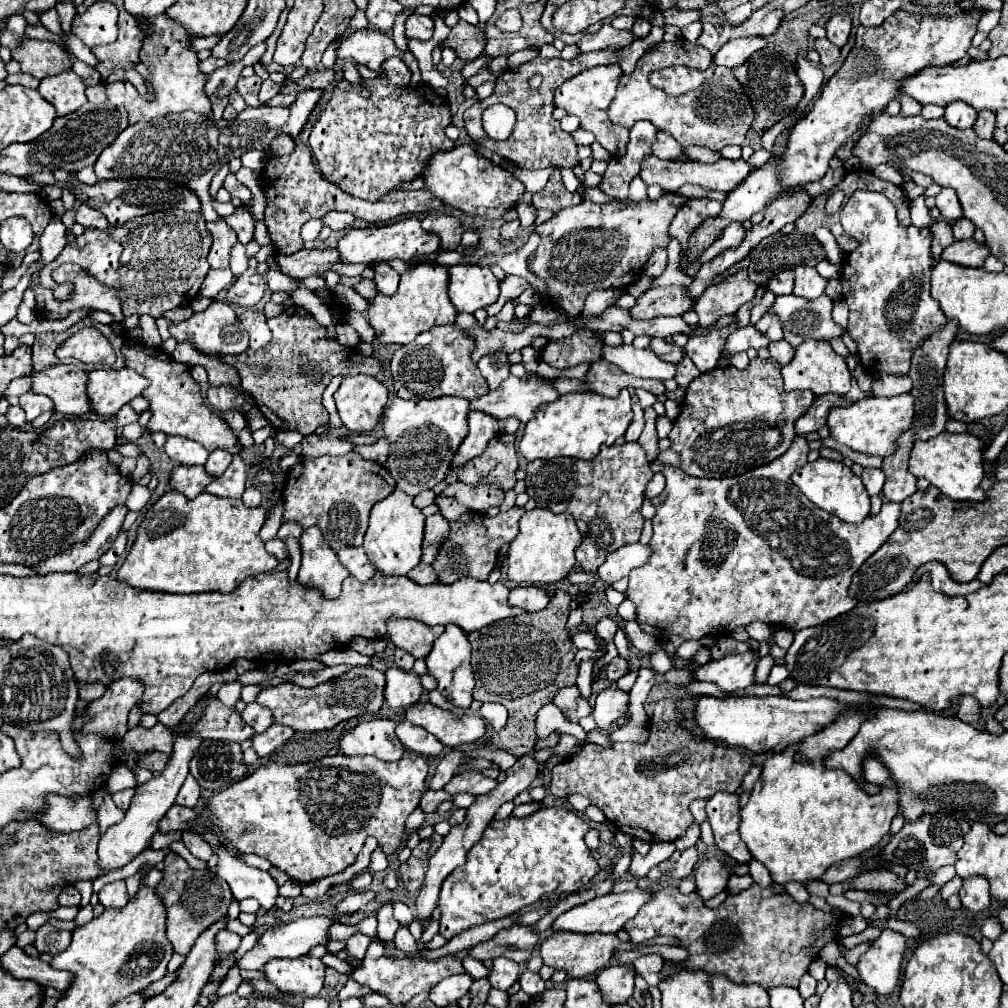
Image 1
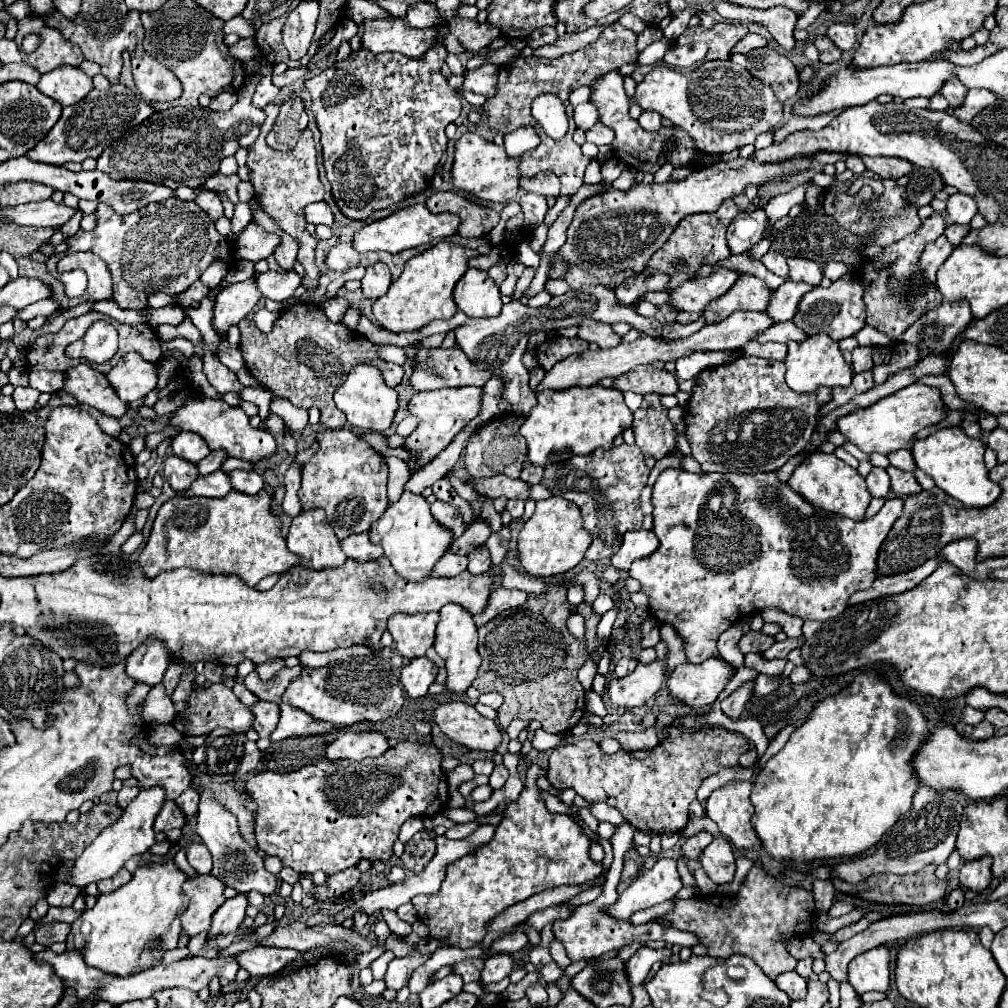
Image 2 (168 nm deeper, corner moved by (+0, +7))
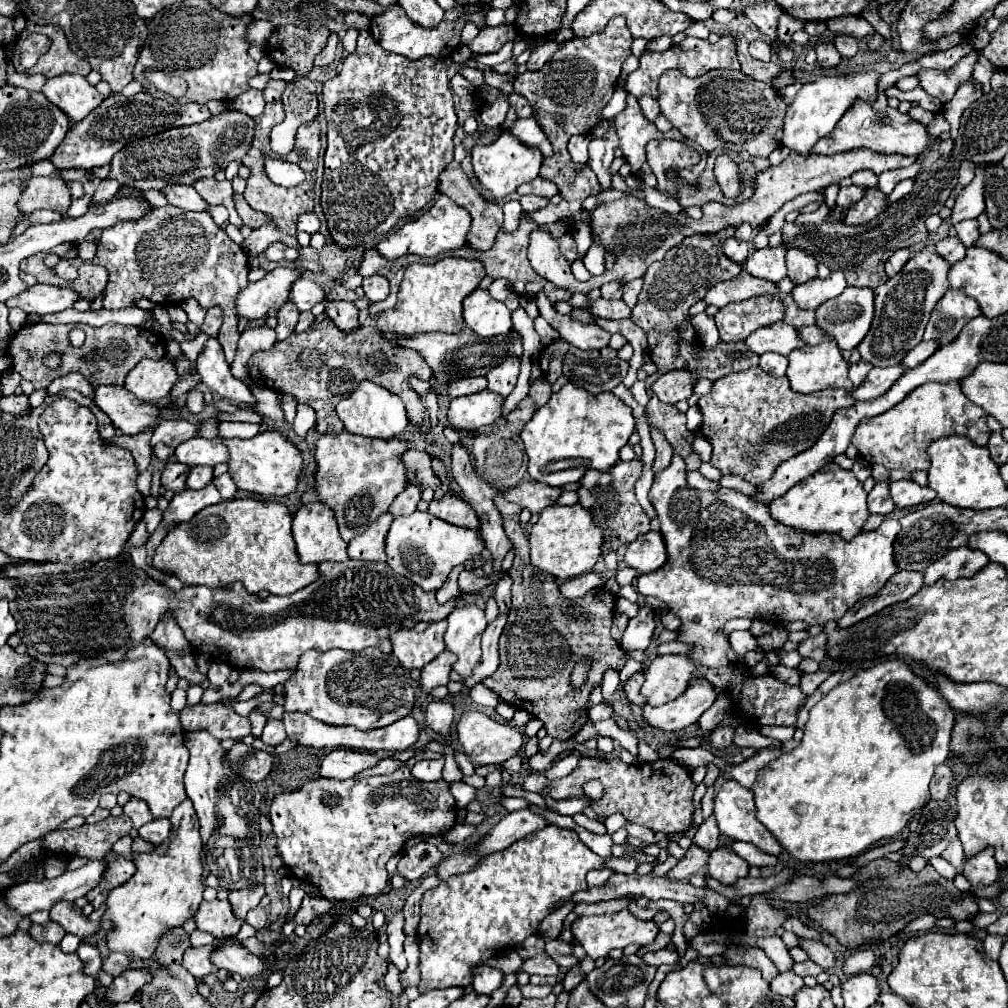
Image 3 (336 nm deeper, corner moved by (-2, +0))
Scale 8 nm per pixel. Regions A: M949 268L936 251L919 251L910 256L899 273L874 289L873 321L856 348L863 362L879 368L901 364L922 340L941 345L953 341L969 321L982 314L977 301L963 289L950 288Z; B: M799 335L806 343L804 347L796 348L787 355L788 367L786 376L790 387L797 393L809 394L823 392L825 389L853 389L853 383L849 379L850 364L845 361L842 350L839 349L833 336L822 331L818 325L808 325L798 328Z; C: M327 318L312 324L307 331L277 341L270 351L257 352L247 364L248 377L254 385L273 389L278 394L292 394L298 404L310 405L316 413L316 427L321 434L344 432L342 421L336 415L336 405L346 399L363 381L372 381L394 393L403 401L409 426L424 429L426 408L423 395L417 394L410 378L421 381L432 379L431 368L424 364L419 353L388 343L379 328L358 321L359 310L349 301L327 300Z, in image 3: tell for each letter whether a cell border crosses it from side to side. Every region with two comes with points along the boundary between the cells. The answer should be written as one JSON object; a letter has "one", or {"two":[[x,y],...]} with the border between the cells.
{"A":{"two":[[950,288],[938,299],[932,308],[924,328],[923,339]]},"B":{"two":[[833,340],[830,339],[817,344],[805,344]]},"C":{"two":[[327,318],[330,318],[346,331],[361,324]]}}

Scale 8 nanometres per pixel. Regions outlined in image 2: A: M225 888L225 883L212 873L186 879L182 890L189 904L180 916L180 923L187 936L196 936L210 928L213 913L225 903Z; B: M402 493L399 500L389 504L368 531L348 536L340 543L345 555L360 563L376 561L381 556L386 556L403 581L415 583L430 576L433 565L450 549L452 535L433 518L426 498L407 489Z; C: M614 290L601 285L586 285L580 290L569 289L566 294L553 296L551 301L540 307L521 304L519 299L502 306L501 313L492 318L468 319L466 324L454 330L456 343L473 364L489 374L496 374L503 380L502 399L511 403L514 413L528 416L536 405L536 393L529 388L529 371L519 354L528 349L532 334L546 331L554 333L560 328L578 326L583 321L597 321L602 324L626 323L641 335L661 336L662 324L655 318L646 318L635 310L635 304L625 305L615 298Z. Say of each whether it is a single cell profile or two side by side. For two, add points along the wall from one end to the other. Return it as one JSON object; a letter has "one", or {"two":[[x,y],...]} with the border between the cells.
{"A":"one","B":{"two":[[368,531],[369,539],[382,549],[384,555]]},"C":"one"}

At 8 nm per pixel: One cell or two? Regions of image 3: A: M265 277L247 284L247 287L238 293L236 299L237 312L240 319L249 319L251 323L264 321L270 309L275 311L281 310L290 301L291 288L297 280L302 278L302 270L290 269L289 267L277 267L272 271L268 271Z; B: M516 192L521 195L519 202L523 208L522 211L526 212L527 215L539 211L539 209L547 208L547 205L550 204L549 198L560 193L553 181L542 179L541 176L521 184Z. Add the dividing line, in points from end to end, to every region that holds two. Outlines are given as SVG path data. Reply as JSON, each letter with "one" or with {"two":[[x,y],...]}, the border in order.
{"A":"one","B":{"two":[[521,196],[531,193],[548,198]]}}

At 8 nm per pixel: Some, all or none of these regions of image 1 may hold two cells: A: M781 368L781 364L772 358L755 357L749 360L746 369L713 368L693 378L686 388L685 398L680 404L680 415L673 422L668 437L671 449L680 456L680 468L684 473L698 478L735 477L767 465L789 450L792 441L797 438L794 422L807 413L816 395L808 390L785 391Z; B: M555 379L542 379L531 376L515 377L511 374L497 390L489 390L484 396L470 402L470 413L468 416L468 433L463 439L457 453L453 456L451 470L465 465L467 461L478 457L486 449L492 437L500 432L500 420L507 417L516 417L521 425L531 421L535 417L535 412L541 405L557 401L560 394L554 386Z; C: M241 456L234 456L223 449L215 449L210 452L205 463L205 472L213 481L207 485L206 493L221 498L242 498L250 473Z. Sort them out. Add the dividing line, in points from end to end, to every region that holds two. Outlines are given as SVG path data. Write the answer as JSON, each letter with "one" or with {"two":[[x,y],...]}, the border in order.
{"A":"one","B":{"two":[[470,410],[478,409],[487,412],[499,420]]},"C":{"two":[[233,455],[228,467],[220,476],[214,478]]}}

